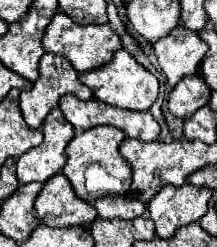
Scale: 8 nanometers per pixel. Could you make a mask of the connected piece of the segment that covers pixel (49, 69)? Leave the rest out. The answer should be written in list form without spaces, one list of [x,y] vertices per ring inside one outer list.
[[[44,54],[42,60],[40,60],[38,80],[34,82],[34,86],[30,90],[20,92],[20,110],[22,110],[22,116],[24,116],[26,124],[30,128],[40,128],[44,118],[48,116],[48,112],[58,106],[58,102],[64,94],[74,94],[80,100],[90,100],[92,98],[92,90],[78,80],[78,72],[72,68],[68,58],[64,58],[60,54]]]

